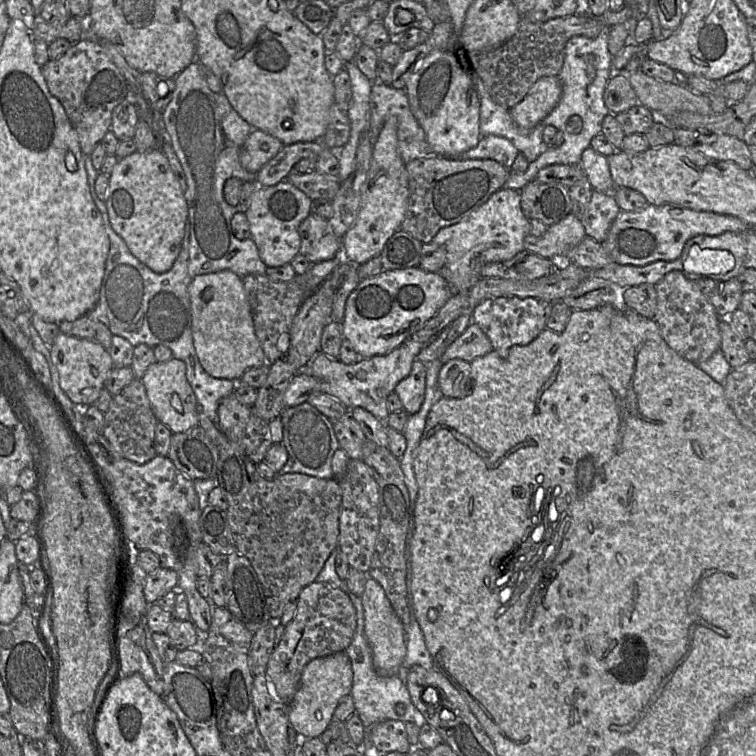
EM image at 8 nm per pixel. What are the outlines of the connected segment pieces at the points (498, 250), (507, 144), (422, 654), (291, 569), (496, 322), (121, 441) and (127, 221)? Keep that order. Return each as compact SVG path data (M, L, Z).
M501 188L494 192L479 208L459 223L441 228L432 243L446 252L446 264L440 273L449 284L452 293L468 290L481 277L485 264L512 259L525 250L524 238L530 234L529 219L521 209L520 191Z
M495 135L482 136L475 148L464 152L458 159L495 160L511 169L519 151L507 138Z
M410 610L411 620L408 626L404 627L407 635L407 652L403 666L411 668L414 665L425 669L434 669L434 662L429 653L423 632L416 620L414 610Z
M229 441L225 446L219 446L218 472L217 480L218 486L228 501L228 509L226 511L227 520L231 528L236 550L244 555L253 566L258 579L262 585L263 592L266 598L266 604L272 618L279 619L283 614L285 607L293 601L296 601L302 589L310 583L316 581L317 576L324 567L329 555L338 547L339 537L339 517L342 507L342 491L336 479L324 480L304 474L287 473L277 474L273 479L266 480L262 478L256 470L254 464L246 455L244 449L238 443Z
M503 296L486 299L481 302L472 313L472 322L478 325L489 338L493 350L506 358L510 347L514 345L528 345L546 329L546 321L550 316L552 303L533 298L519 298Z
M134 379L119 393L112 396L108 410L103 414L100 433L107 442L107 450L114 457L145 464L156 456L154 436L157 422L143 383L139 379Z
M155 147L147 151L137 150L119 159L109 176L105 203L111 227L125 241L130 252L155 273L169 271L181 251L188 206L179 181L161 149Z

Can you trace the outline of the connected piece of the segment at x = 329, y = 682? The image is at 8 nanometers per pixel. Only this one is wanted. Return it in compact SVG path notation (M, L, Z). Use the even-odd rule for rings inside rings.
M345 651L312 659L304 667L300 686L293 699L288 703L289 723L297 734L317 738L327 729L333 719L339 700L351 692L353 671Z

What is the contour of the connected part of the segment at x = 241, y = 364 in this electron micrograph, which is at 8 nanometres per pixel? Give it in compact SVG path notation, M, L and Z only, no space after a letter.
M230 270L198 275L192 279L188 292L193 345L201 366L210 376L238 382L246 371L267 365L263 349L255 335L252 309L241 277Z

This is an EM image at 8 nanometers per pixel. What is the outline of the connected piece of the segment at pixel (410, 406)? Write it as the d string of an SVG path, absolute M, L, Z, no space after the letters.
M415 359L410 374L395 389L403 403L403 410L408 415L415 414L420 410L424 400L425 387L425 366L421 361Z

